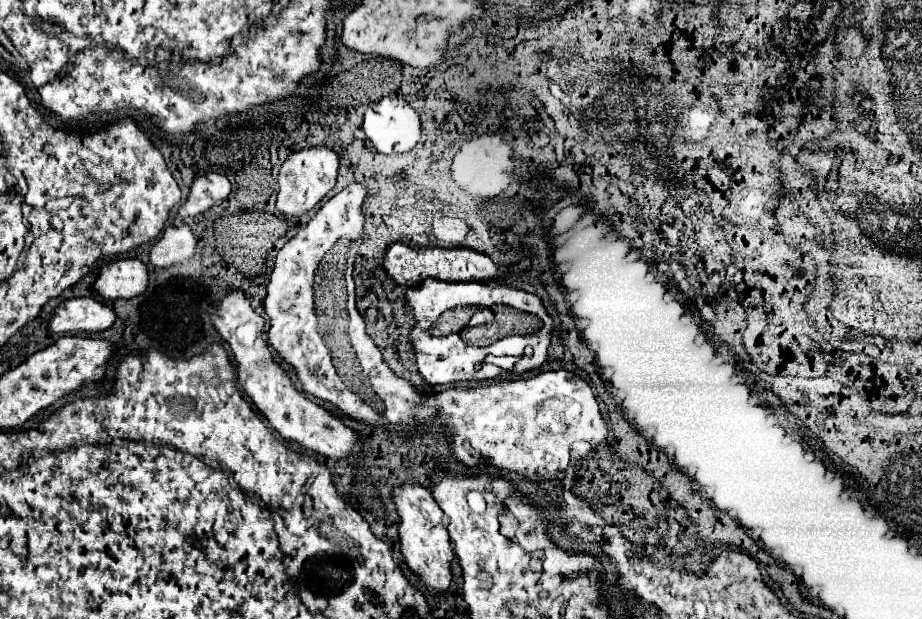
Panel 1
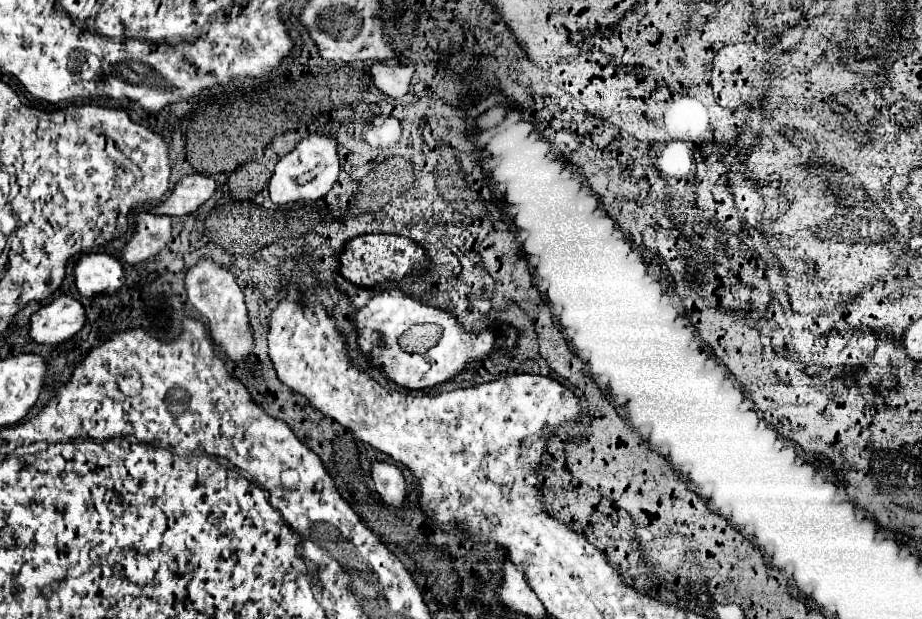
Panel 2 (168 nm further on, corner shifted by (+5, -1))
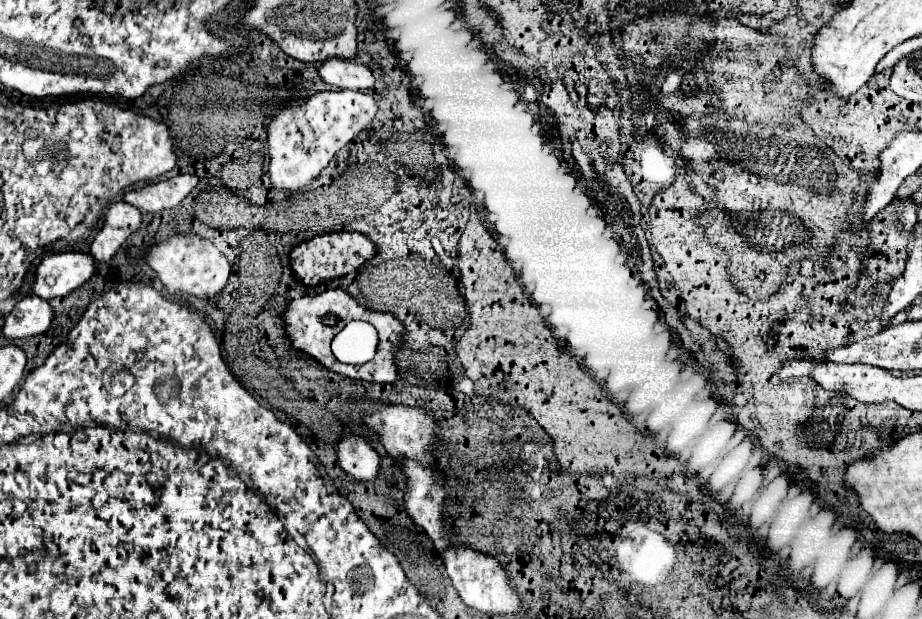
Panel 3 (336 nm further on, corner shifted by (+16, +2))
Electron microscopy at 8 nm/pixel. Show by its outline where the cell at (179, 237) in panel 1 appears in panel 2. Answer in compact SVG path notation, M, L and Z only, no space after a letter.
M153 213L135 215L135 231L121 249L121 261L137 265L159 253L171 241L171 219Z

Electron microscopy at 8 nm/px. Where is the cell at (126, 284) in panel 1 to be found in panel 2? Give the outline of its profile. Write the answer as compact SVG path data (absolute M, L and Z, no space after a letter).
M87 253L73 267L75 287L83 297L97 297L97 295L111 295L123 283L123 265L119 259L107 253Z

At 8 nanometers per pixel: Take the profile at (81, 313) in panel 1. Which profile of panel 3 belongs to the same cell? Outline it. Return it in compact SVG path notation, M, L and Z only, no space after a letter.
M26 296L16 304L10 316L4 322L4 336L6 338L30 338L44 334L54 320L52 306L42 300L40 296Z

